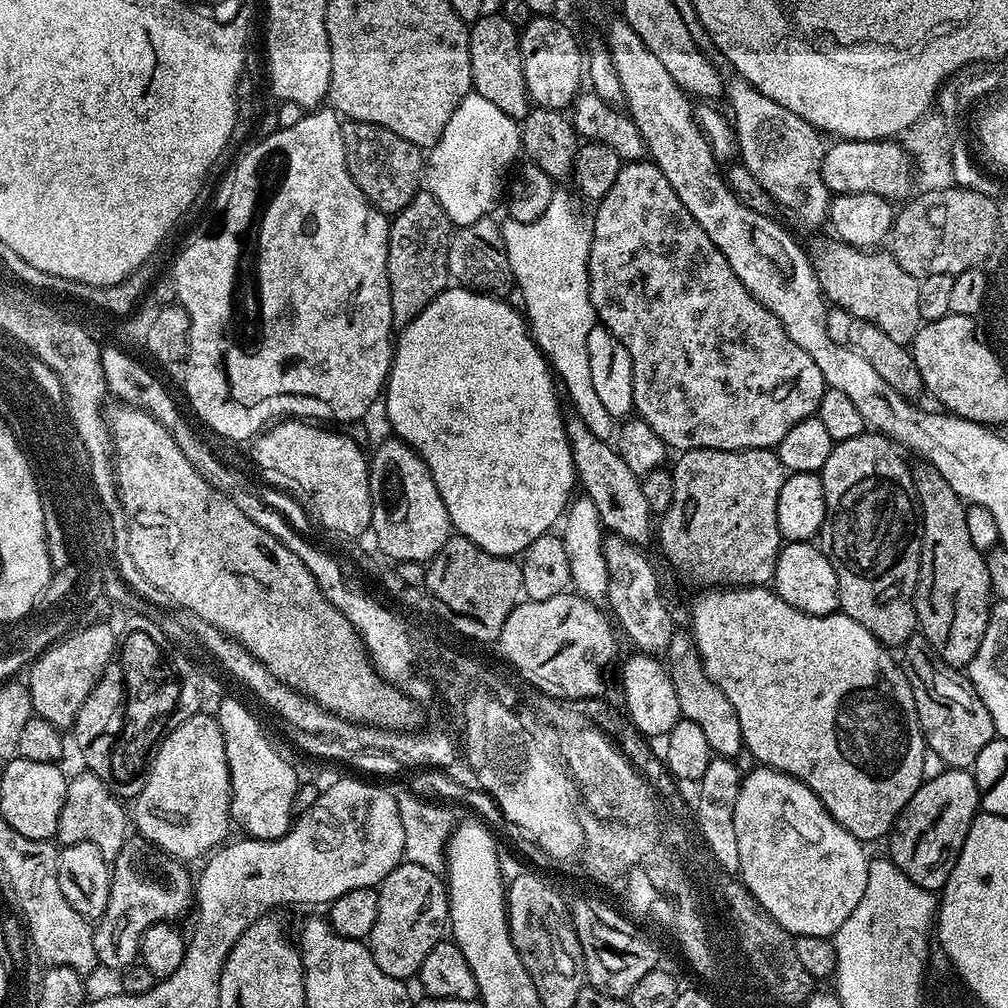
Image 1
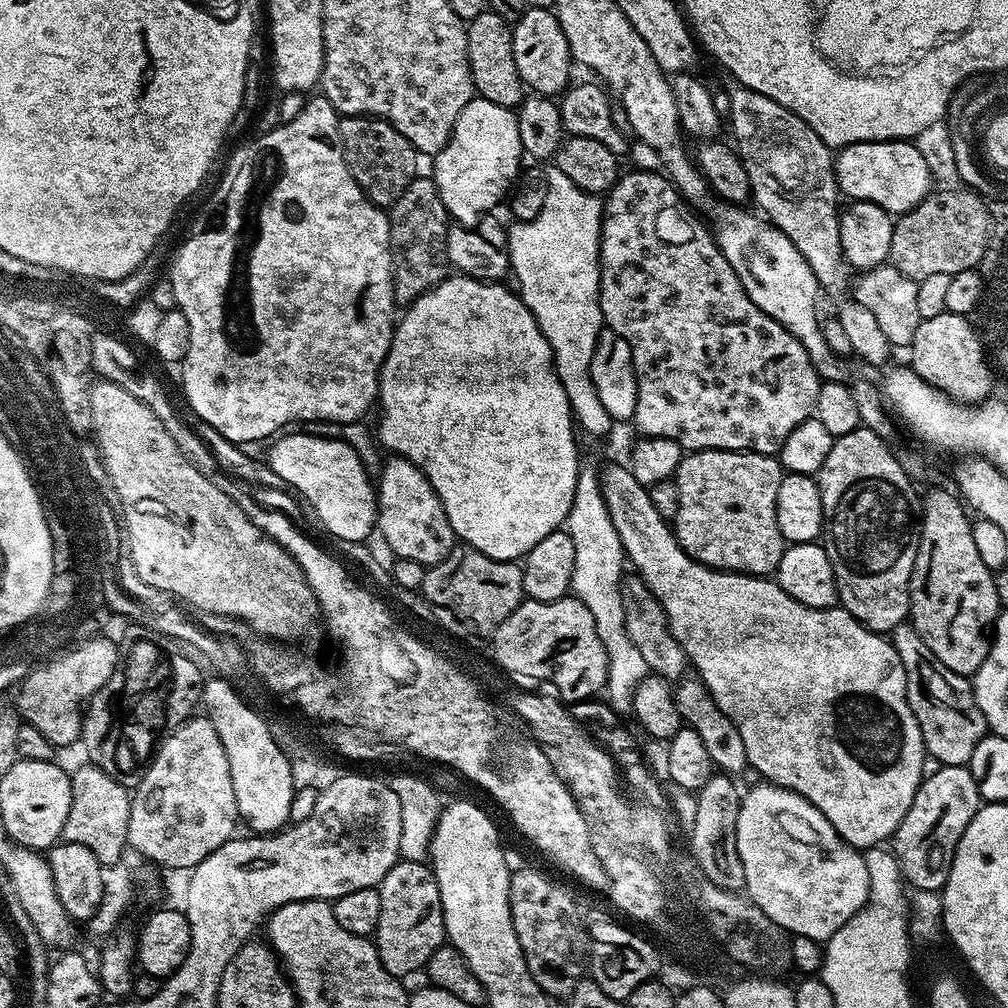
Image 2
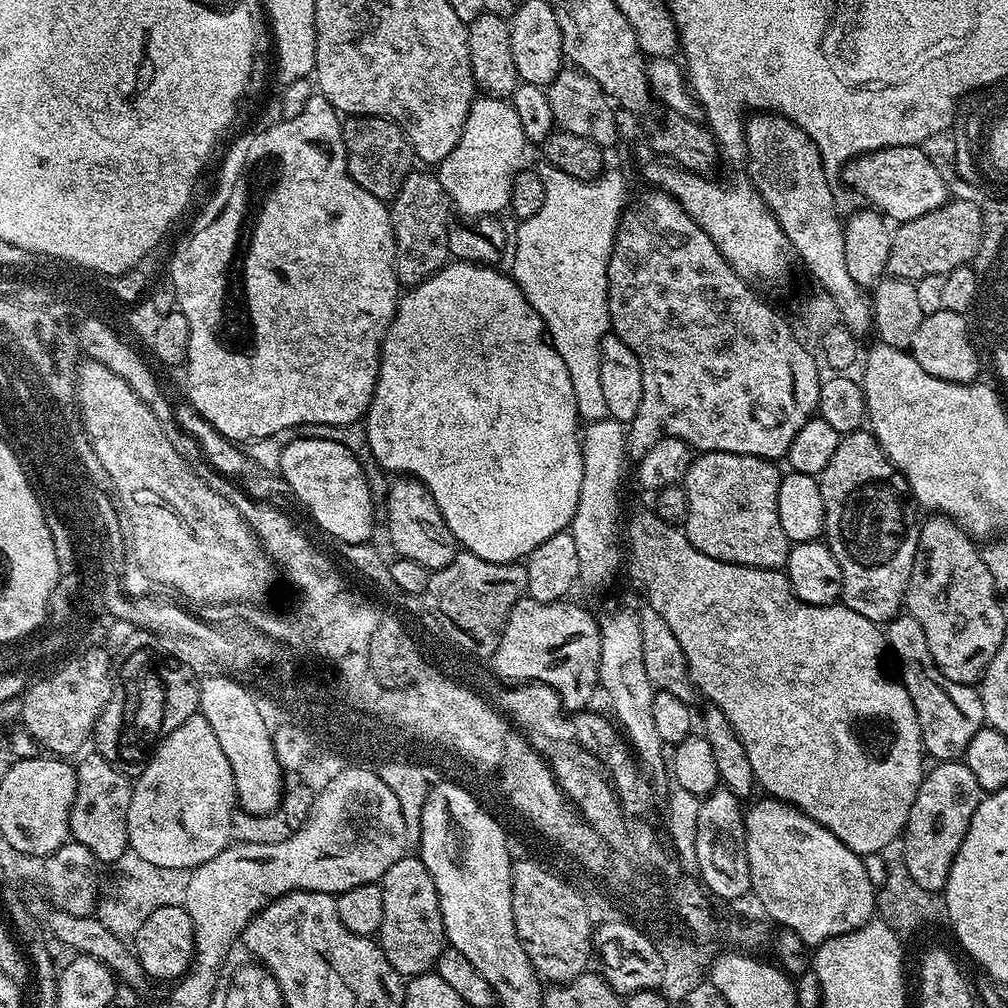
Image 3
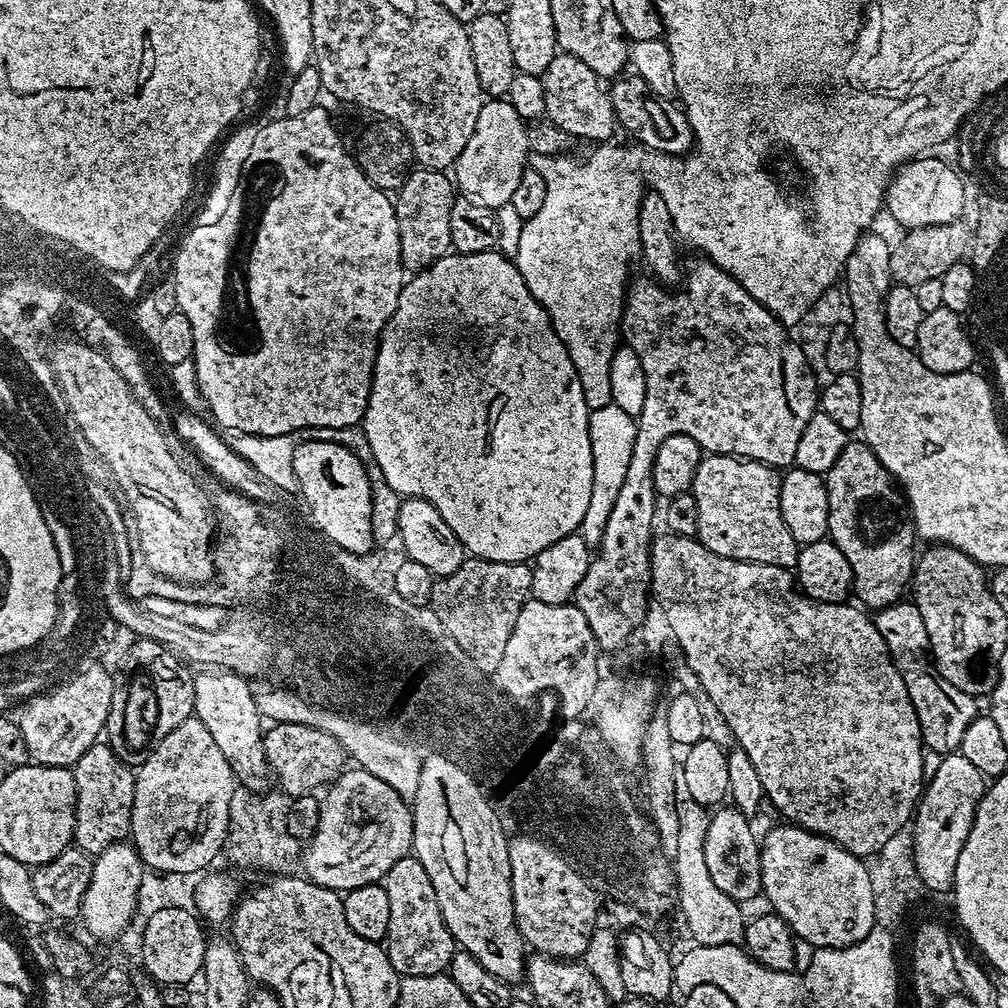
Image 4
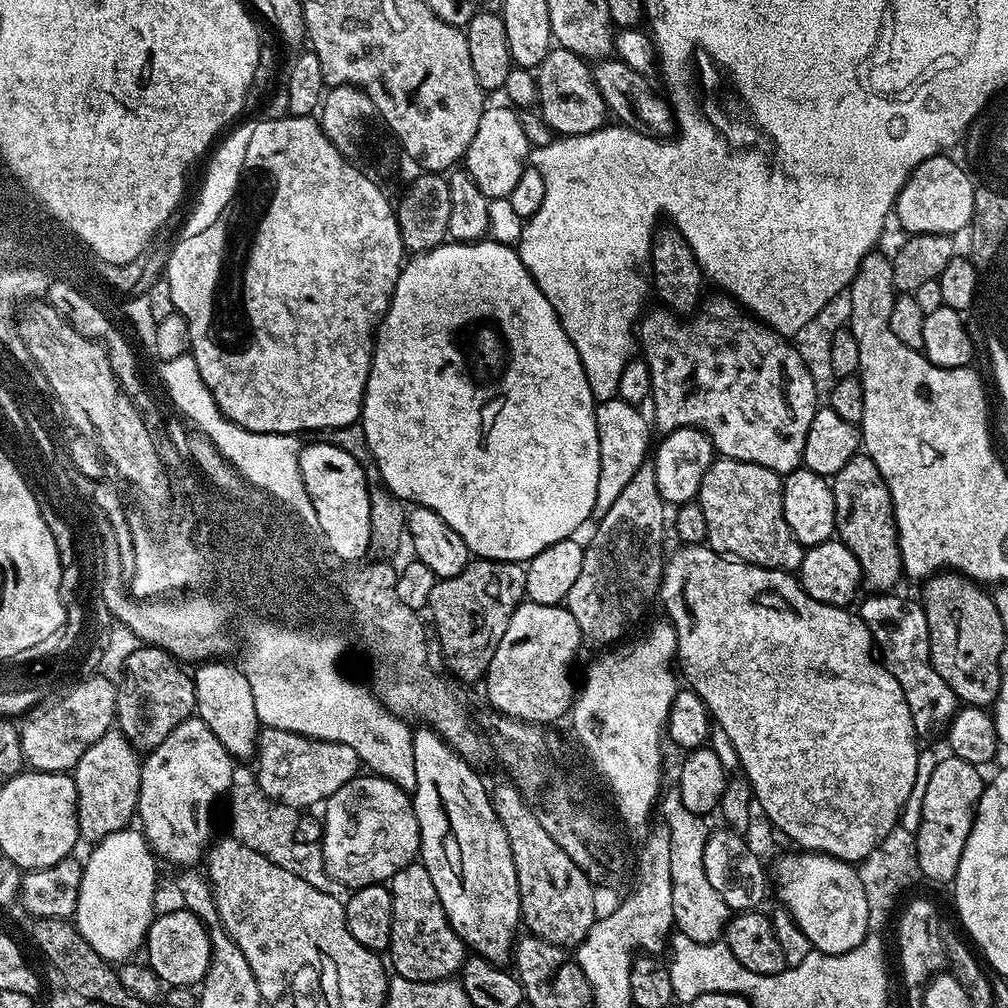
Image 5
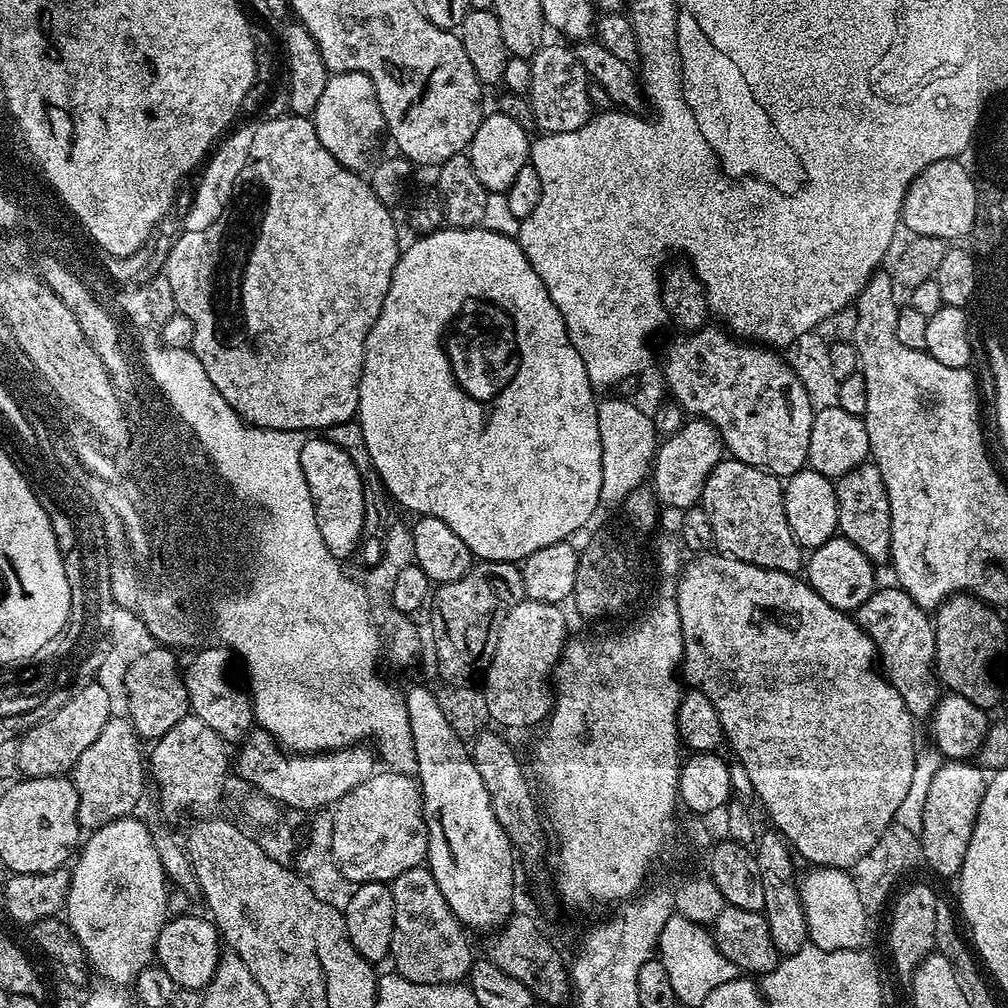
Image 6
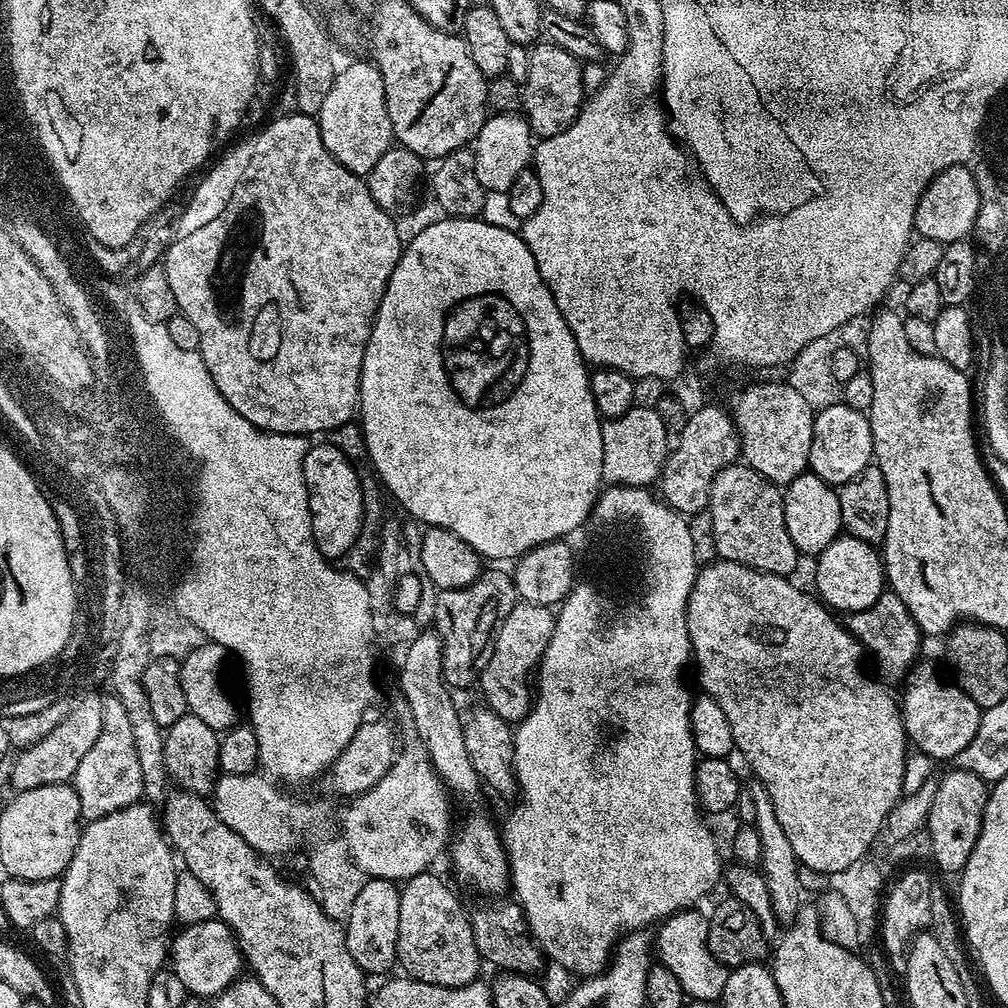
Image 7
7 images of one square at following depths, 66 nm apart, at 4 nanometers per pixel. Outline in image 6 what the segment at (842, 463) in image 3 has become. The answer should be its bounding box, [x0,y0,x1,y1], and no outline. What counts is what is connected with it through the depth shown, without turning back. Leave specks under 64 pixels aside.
[835,462,892,566]

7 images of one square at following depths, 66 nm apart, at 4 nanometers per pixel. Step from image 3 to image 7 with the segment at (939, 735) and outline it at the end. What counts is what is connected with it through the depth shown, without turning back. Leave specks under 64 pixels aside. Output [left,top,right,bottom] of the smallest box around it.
[842,590,922,680]

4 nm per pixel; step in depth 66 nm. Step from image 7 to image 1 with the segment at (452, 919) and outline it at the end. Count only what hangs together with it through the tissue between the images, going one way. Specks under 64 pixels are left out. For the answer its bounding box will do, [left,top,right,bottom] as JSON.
[366,862,448,981]

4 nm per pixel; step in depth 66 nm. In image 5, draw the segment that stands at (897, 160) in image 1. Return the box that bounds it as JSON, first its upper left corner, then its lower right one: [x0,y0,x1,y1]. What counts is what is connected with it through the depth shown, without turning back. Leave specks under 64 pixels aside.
[894,154,975,236]

